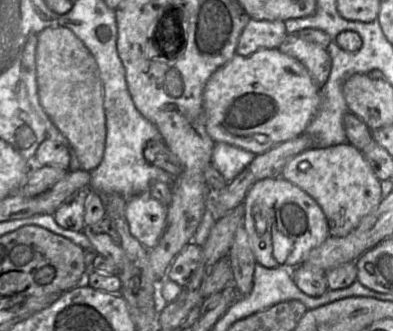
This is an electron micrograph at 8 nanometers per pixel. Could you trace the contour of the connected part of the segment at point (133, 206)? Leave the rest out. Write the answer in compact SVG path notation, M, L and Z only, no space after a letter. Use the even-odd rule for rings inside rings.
M150 194L128 199L125 216L129 231L147 250L154 248L165 228L167 208Z

